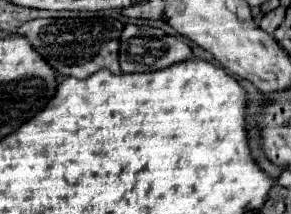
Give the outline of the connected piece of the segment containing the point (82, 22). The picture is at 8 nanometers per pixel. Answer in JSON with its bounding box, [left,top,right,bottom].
[19,18,123,78]

